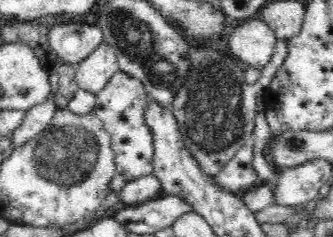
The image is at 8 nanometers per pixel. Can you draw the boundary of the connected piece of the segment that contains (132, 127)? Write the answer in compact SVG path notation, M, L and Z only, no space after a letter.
M118 71L110 79L110 83L95 97L96 103L93 111L102 120L104 129L111 135L111 146L115 152L116 174L122 175L129 182L153 173L152 132L144 119L146 106L150 100L142 82L130 78L123 71Z

